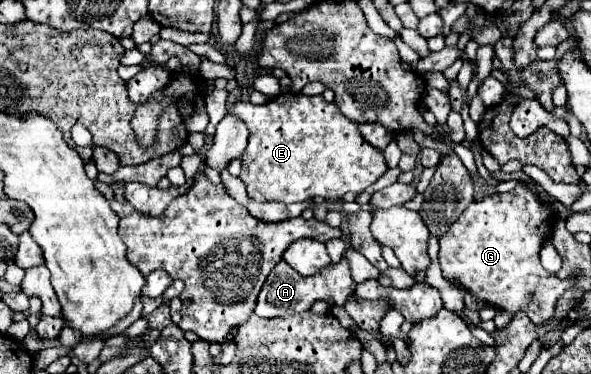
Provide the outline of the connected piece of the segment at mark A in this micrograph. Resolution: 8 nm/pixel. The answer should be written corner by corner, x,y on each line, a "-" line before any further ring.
341,258
339,264
335,266
325,266
319,274
315,276
299,276
287,262
279,262
271,274
267,276
259,298
257,298
257,306
255,306
255,314
263,316
263,318
275,318
275,316
287,316
287,314
297,314
297,312
305,312
313,306
315,300
329,300
331,304
343,306
347,296
351,296
355,292
355,282
351,278
349,272
349,264
347,258

